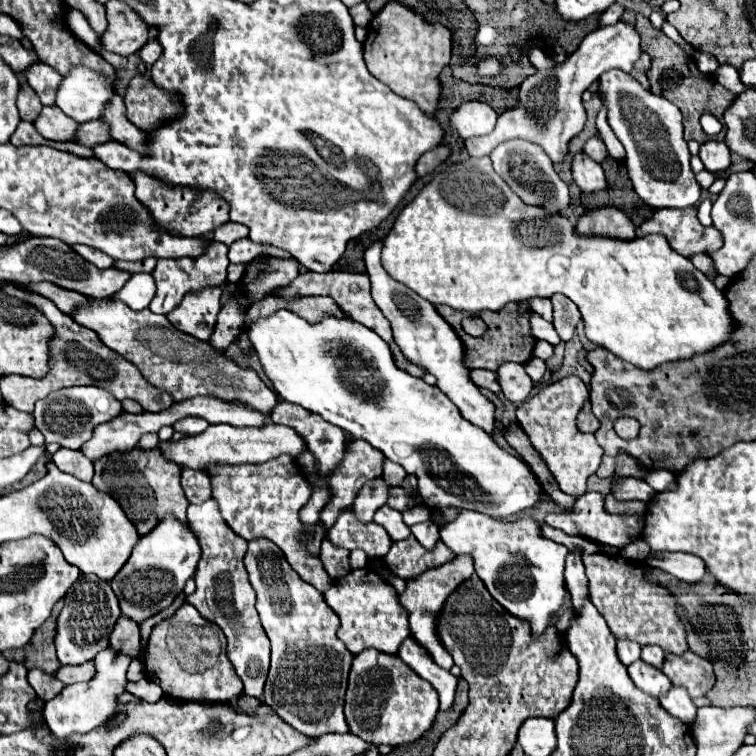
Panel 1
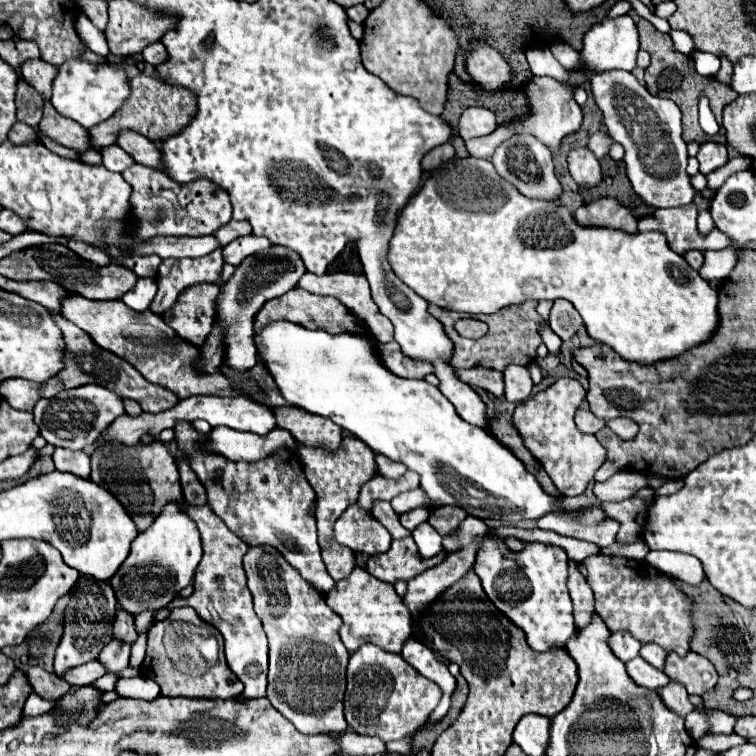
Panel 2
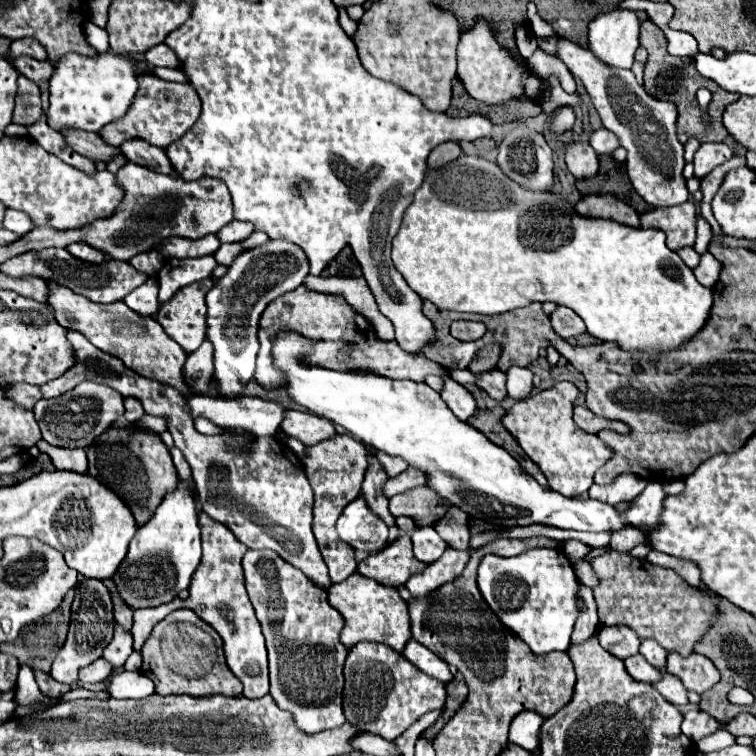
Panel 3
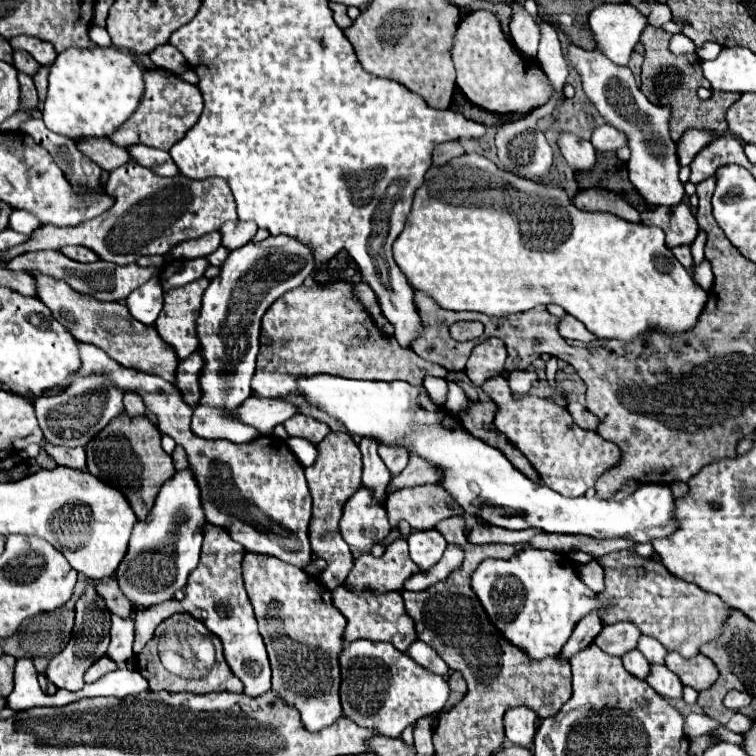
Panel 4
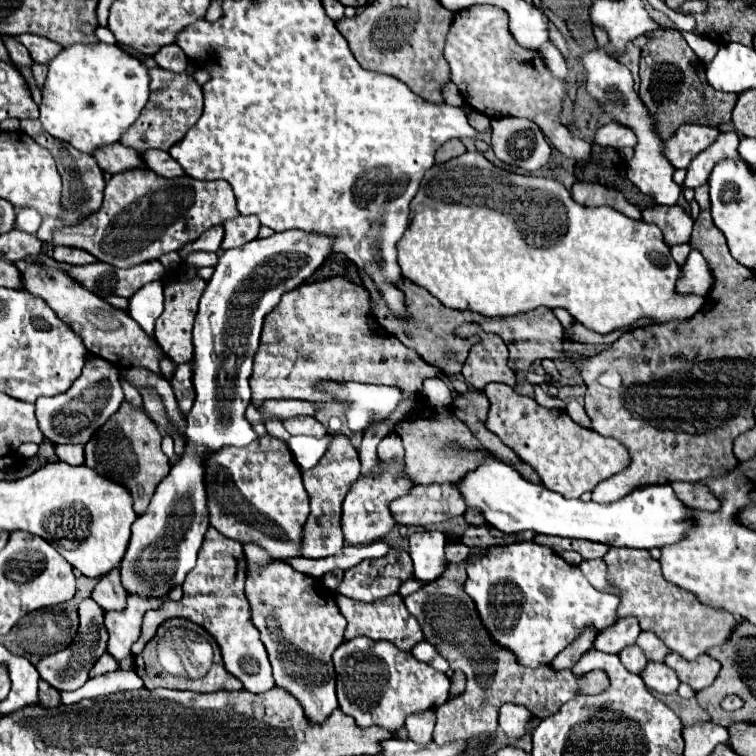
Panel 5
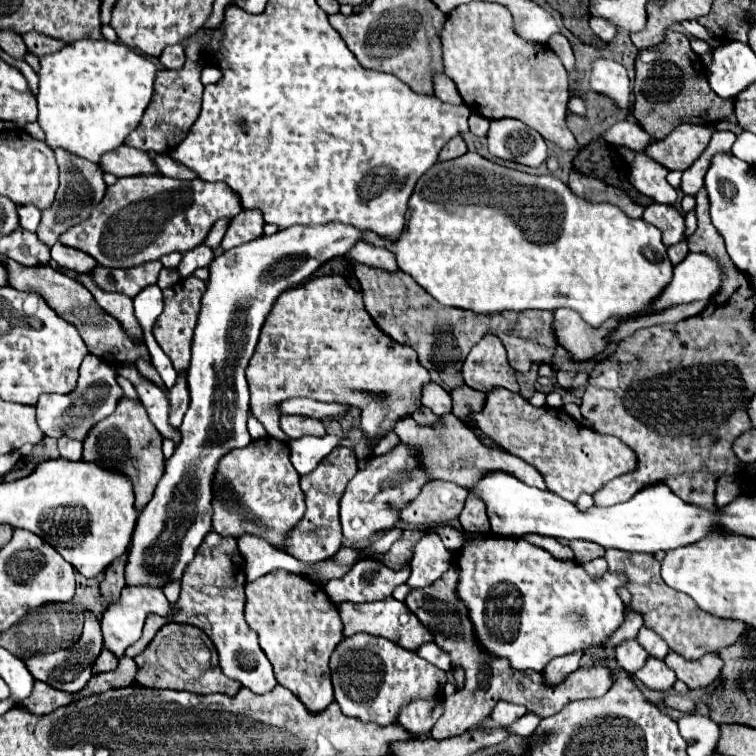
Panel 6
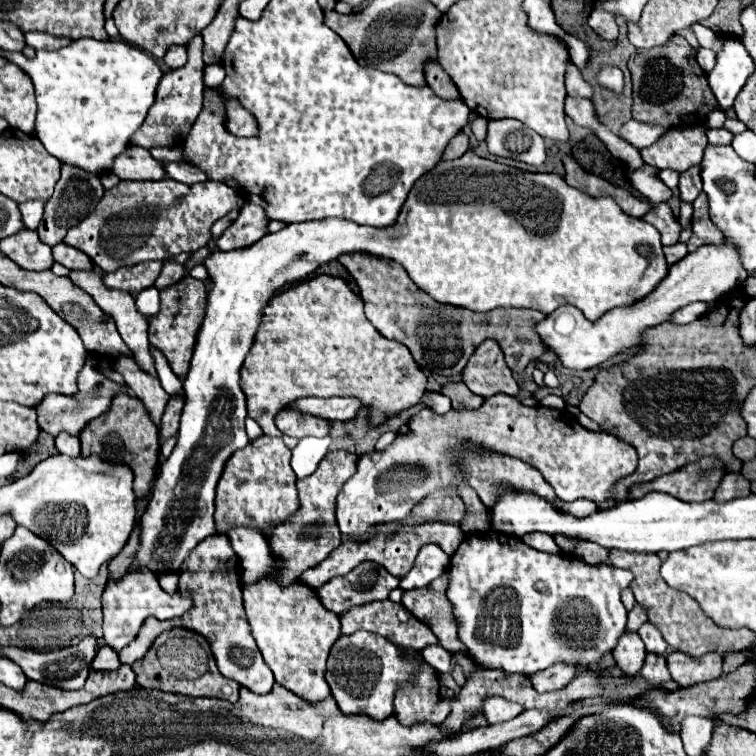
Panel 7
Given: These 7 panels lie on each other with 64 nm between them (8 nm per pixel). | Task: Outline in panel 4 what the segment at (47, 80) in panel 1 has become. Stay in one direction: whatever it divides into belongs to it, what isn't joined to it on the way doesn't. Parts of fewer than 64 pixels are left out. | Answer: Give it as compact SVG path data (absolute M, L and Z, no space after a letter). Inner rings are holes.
M14 50L14 66L20 70L20 72L26 72L28 76L34 76L36 70L40 68L40 64L24 50Z

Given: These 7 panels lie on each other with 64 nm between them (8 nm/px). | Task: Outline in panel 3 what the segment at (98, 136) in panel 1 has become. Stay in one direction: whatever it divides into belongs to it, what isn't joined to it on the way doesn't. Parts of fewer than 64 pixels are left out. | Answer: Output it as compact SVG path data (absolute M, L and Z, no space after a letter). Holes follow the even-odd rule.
M140 74L138 84L140 84L140 88L136 92L134 104L130 106L128 114L118 122L108 124L100 132L100 136L110 146L120 146L128 138L140 138L140 140L146 140L148 144L154 144L158 148L168 148L172 142L182 138L192 128L192 124L198 120L200 98L196 96L196 90L190 84L166 82L154 74Z

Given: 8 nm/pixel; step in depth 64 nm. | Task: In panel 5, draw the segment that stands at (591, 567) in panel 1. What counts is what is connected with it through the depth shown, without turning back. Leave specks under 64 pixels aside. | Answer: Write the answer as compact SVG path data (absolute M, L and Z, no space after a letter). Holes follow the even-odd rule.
M610 548L604 562L608 564L608 582L622 592L618 616L636 616L642 630L654 632L670 650L678 652L686 660L694 660L696 656L708 652L708 648L720 646L732 634L736 624L740 624L736 616L704 606L694 594L666 582L660 562L654 560L648 550Z

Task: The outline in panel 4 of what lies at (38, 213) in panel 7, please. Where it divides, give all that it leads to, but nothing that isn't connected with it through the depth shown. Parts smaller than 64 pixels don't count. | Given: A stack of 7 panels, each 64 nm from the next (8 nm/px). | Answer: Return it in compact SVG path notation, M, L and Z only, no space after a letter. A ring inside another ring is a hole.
M14 210L10 214L10 228L22 234L32 234L36 228L40 228L40 220L36 220L36 216L32 216L30 212Z

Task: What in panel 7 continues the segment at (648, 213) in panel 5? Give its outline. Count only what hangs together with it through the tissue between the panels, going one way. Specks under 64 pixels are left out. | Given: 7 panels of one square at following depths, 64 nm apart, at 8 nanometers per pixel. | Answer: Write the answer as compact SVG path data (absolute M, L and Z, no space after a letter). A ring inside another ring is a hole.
M664 202L664 204L656 204L652 210L648 210L644 216L642 216L646 222L650 222L652 226L656 226L656 230L662 234L662 244L664 246L672 246L678 242L678 236L680 236L680 224L678 220L674 218L670 206Z

